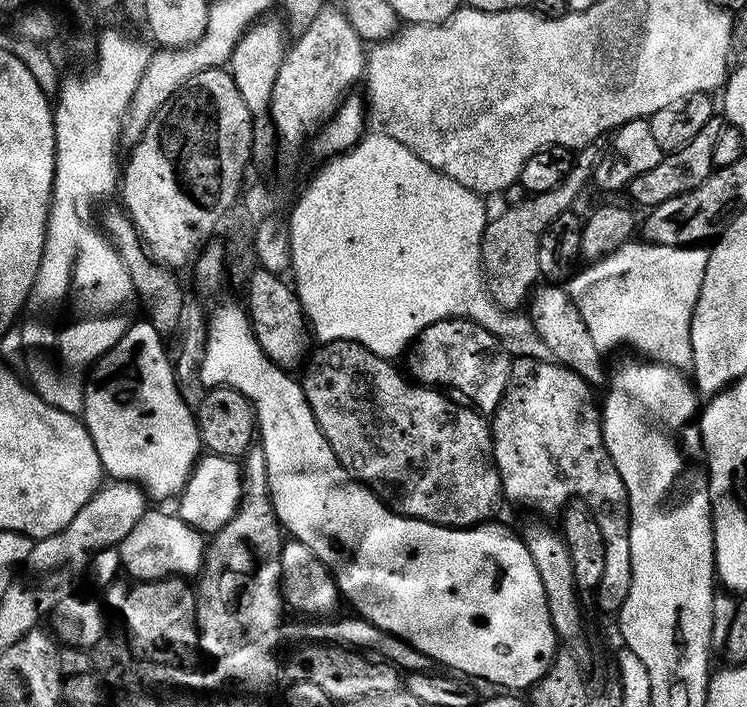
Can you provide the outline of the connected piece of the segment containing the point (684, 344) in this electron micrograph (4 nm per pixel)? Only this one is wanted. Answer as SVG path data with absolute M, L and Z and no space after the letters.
M631 240L604 259L589 263L585 272L577 271L567 281L566 291L578 306L582 322L586 322L586 330L590 330L590 338L594 338L594 342L602 350L628 343L649 361L684 370L692 363L692 315L698 302L698 294L702 290L702 278L706 274L709 254L710 250L701 245L670 247Z

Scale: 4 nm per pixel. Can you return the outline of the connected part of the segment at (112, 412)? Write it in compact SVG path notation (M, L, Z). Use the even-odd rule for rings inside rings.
M141 322L141 324L133 323L128 331L124 333L123 338L109 352L104 353L91 369L84 386L84 410L82 413L84 425L88 427L88 433L94 442L94 450L98 450L98 458L102 462L105 473L116 482L135 482L139 484L151 499L153 496L156 500L168 500L171 496L173 498L179 497L191 478L192 469L195 467L197 460L202 456L202 445L200 443L200 431L196 425L196 414L193 405L188 405L184 401L183 394L180 393L181 381L176 375L173 357L170 352L168 356L167 350L164 349L164 340L165 337L157 332L152 324L147 322Z

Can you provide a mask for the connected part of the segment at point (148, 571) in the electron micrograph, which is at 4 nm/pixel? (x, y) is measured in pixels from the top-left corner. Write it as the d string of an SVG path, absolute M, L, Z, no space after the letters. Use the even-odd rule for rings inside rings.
M145 510L142 518L138 518L138 522L131 528L130 534L126 534L126 538L122 538L122 542L118 546L120 549L120 557L124 563L123 571L128 572L136 582L145 580L167 580L169 578L196 578L201 575L206 559L206 536L198 529L188 525L181 516L171 512L152 512Z

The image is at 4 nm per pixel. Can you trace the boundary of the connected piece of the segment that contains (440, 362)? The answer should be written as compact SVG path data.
M463 318L439 320L426 326L412 341L407 356L406 372L415 383L447 390L481 414L495 413L502 402L513 362L498 337L482 325Z

